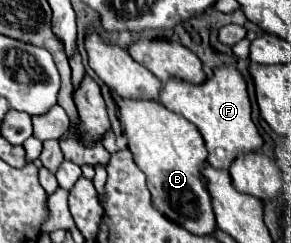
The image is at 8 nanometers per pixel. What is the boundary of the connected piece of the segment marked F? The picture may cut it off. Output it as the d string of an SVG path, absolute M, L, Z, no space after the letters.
M232 65L216 67L214 73L198 85L180 79L168 79L160 89L160 101L198 127L208 149L208 163L216 169L228 169L240 151L260 151L262 147L262 137L258 135L258 129L250 117L246 81Z

